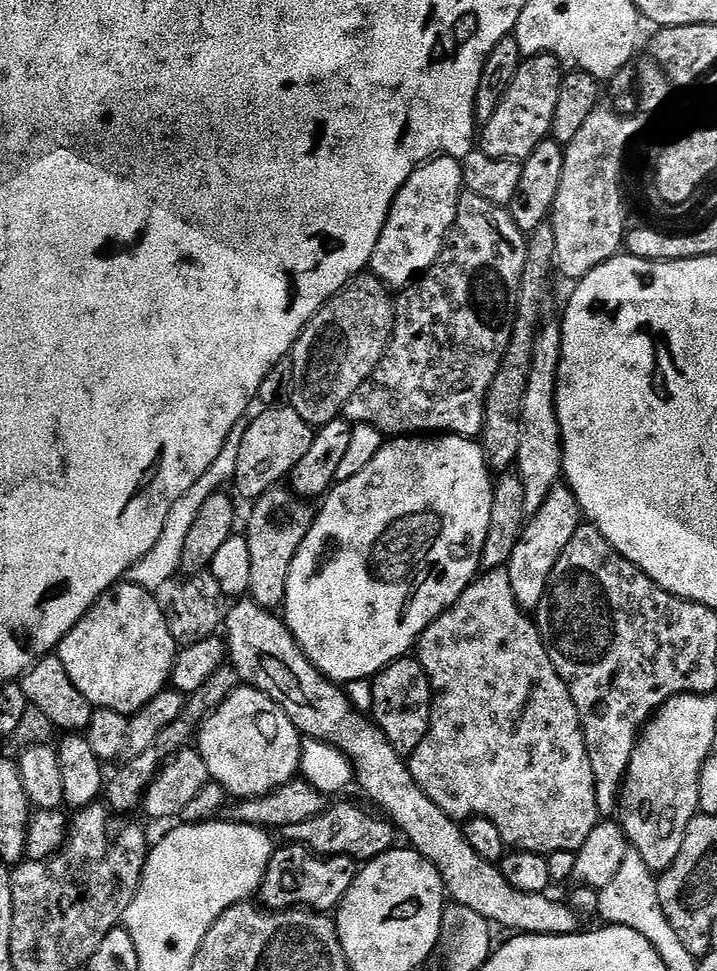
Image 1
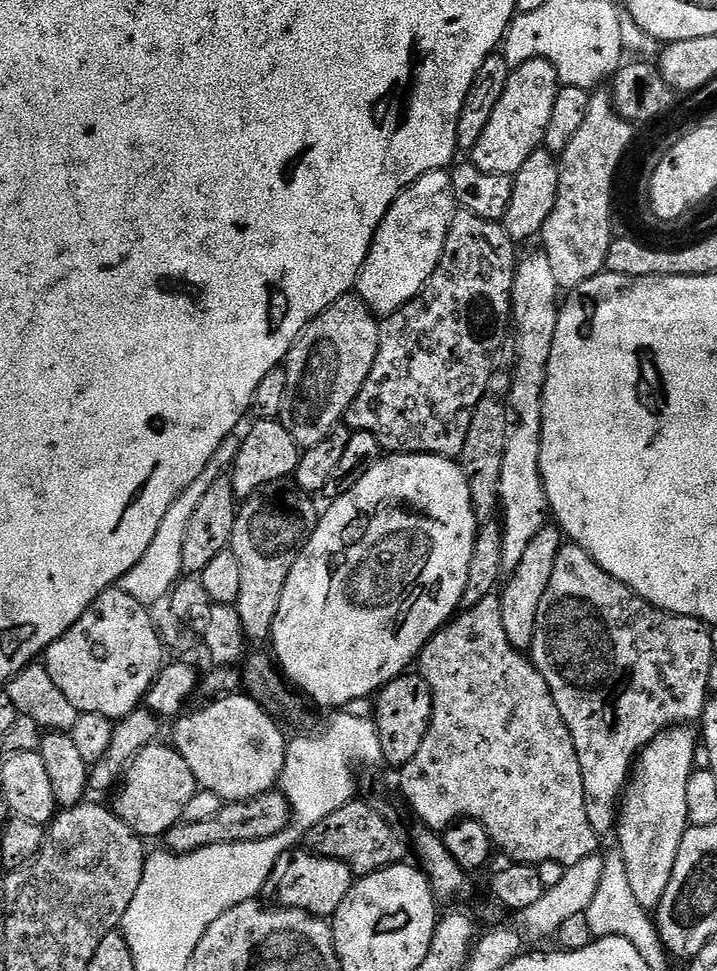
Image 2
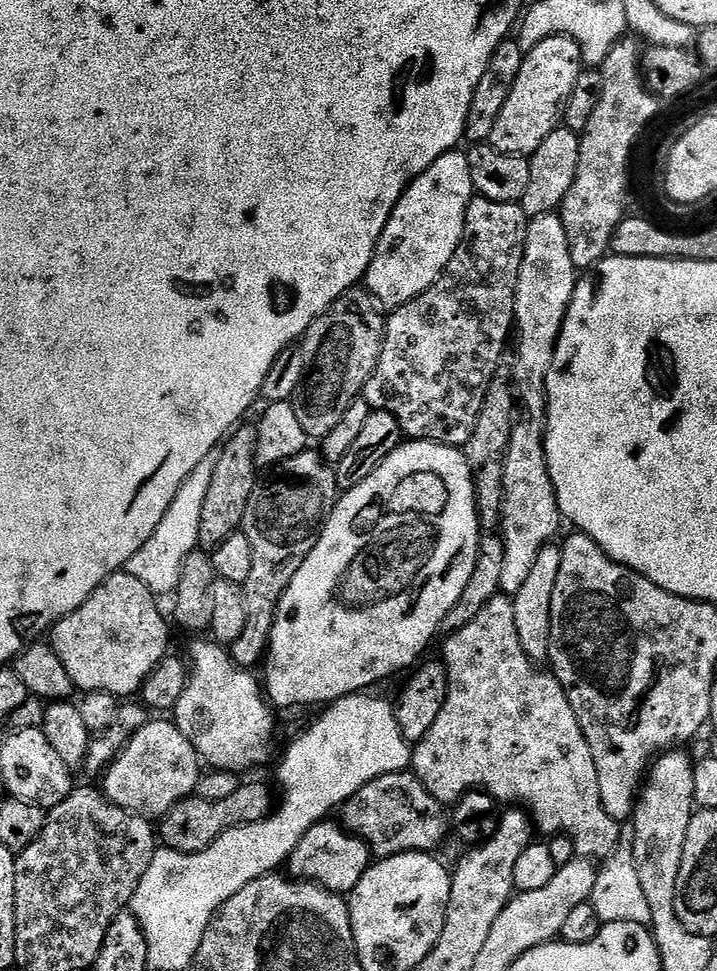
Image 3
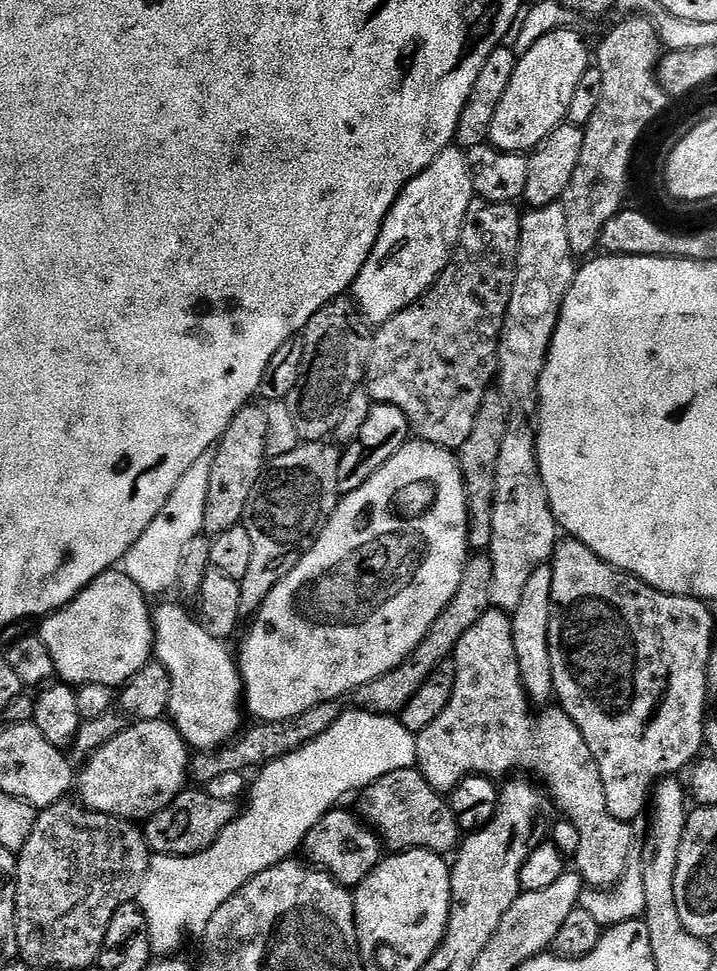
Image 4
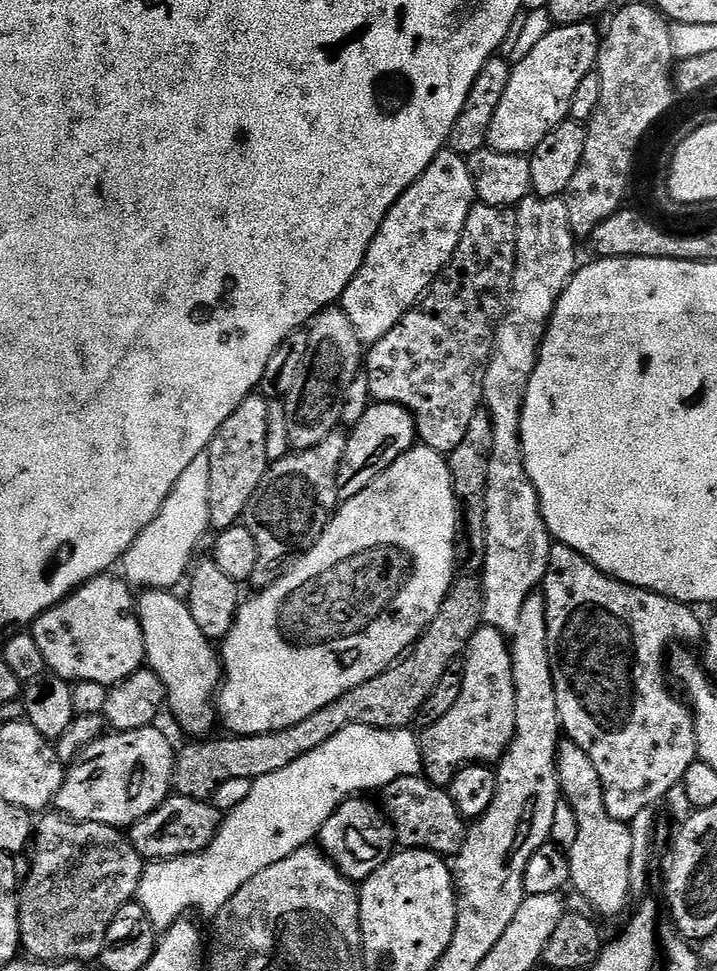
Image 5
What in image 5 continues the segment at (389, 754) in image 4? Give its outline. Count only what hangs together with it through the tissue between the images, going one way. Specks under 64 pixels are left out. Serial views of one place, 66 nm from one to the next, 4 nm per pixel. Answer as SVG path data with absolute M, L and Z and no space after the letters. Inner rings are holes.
M351 724L330 742L322 742L318 750L310 750L310 754L302 754L298 762L290 762L290 766L277 770L274 774L266 774L252 781L250 794L240 805L234 806L221 819L220 829L201 852L193 856L179 856L173 860L157 860L144 865L144 873L140 879L138 902L144 907L148 921L157 930L168 928L181 919L191 908L197 908L205 918L215 916L254 874L262 874L266 866L274 866L274 862L282 862L282 858L290 858L294 850L311 845L320 835L320 828L334 814L334 810L346 799L357 794L368 794L371 788L383 790L399 776L421 775L424 763L420 753L420 742L417 733L408 728L375 728Z

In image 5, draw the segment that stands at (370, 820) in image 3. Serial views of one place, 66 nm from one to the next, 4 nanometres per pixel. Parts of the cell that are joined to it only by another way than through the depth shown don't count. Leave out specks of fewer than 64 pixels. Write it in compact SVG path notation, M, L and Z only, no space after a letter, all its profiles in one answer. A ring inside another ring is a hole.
M423 775L399 776L383 788L382 796L383 815L391 824L401 849L433 852L445 858L455 858L462 850L466 821L458 814L458 806L454 806L454 798L450 798L447 787L432 784Z

